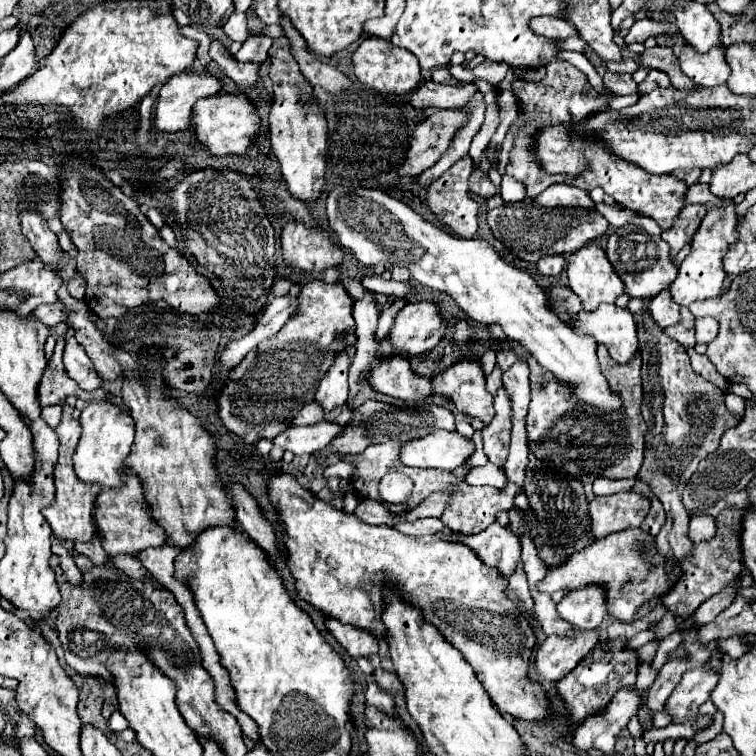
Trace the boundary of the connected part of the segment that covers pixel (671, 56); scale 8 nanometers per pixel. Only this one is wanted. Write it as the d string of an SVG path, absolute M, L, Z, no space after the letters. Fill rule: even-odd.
M653 47L653 49L645 49L641 55L639 55L639 65L643 67L655 67L663 73L669 75L671 83L677 87L677 89L685 89L685 91L691 91L693 89L693 83L683 77L681 69L679 69L679 61L675 57L675 53L669 49L669 47Z

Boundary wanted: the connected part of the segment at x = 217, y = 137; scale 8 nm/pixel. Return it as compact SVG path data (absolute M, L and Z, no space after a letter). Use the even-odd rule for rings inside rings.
M217 93L213 97L199 99L195 103L193 113L195 125L195 139L207 149L211 155L225 157L225 155L241 155L245 153L261 129L261 119L255 107L255 101L245 93Z

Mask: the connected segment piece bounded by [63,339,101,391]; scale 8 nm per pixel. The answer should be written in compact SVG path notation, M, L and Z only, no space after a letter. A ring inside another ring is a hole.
M67 339L65 351L63 351L63 363L65 363L67 375L73 381L77 381L77 385L83 391L95 391L101 385L101 379L93 369L91 359L87 357L85 349L77 343L77 339Z

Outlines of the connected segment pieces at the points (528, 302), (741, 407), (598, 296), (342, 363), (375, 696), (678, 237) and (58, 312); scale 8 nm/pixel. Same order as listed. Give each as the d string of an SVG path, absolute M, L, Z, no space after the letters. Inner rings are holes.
M335 185L327 197L327 221L329 227L335 231L339 243L351 251L363 265L373 267L377 263L389 263L389 265L401 265L411 271L411 279L417 283L447 293L453 297L457 307L465 311L465 315L477 323L491 325L499 323L503 331L509 335L511 341L523 345L541 367L551 371L559 381L567 381L573 385L573 395L583 401L591 403L595 407L603 407L609 411L619 411L623 401L615 397L615 393L609 389L607 379L601 375L599 363L597 363L597 343L593 337L577 337L573 329L561 321L549 307L547 307L547 293L533 281L531 275L507 265L499 253L483 239L459 239L451 233L447 233L443 227L427 223L421 215L417 215L413 209L409 209L405 203L393 199L381 189L365 189L365 187L343 187Z
M725 389L725 405L729 411L737 413L737 415L743 415L745 413L745 401L737 395L733 395L729 389Z
M587 243L567 259L569 287L581 299L587 311L597 309L601 303L615 303L623 293L623 281L613 271L605 251Z
M345 351L337 353L335 363L327 371L327 375L321 379L321 385L315 393L315 401L319 405L323 405L325 413L347 403L347 397L349 397L349 385L347 385L349 363L351 363L351 359Z
M373 675L367 679L367 695L365 695L365 697L367 697L367 705L373 705L373 707L377 707L377 709L381 709L381 711L385 711L385 713L389 713L389 715L397 715L397 713L395 713L393 695L387 693L387 691L383 691L383 689L377 685L377 681L375 681Z
M686 204L679 217L675 219L673 227L661 233L661 238L670 246L671 259L687 244L691 242L695 231L701 223L701 219L707 213L707 206L703 204ZM676 242L686 242L686 244L674 244Z
M57 301L53 305L41 305L39 309L33 311L33 315L39 317L39 321L43 321L47 327L55 327L65 321L67 311L65 311L65 305L61 301Z

